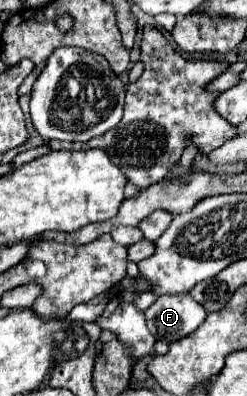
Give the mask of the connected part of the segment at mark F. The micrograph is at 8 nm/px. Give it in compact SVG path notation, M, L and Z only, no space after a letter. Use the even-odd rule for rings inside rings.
M190 295L158 297L144 315L150 333L154 333L156 339L164 339L168 343L190 335L206 319L206 311Z

